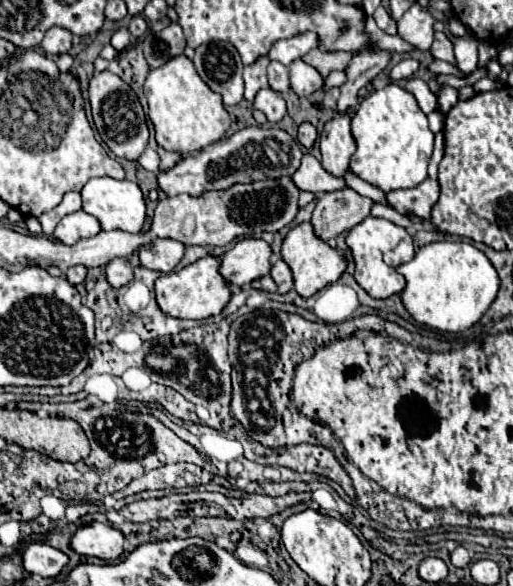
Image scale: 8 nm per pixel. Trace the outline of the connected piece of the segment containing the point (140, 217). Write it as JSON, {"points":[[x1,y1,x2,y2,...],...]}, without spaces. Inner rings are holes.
{"points":[[95,177,83,187,81,197,83,197,83,211,97,217,105,231,121,229,127,233,139,233,143,229,147,205,137,183,127,181,127,179,117,181,111,177]]}

